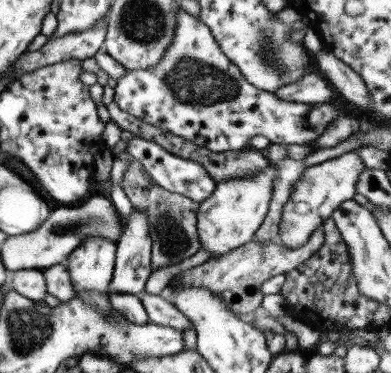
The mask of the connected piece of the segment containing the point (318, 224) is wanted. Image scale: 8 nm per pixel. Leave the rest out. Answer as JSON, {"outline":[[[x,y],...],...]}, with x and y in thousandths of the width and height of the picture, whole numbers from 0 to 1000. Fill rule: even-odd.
{"outline":[[[908,405],[780,448],[767,485],[754,491],[739,536],[721,558],[711,630],[719,654],[737,668],[772,662],[808,617],[824,611],[829,592],[847,584],[875,542],[903,534],[913,517],[916,472],[934,453],[934,437]]]}

